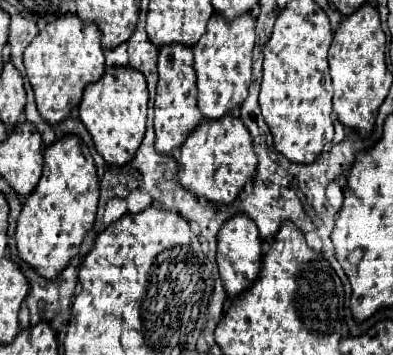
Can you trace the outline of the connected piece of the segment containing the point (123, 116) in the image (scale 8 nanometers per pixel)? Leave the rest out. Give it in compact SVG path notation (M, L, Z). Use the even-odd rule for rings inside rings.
M107 67L105 75L97 83L87 85L79 105L79 119L91 133L97 153L109 165L123 167L135 157L135 151L145 135L147 103L147 81L131 67Z

